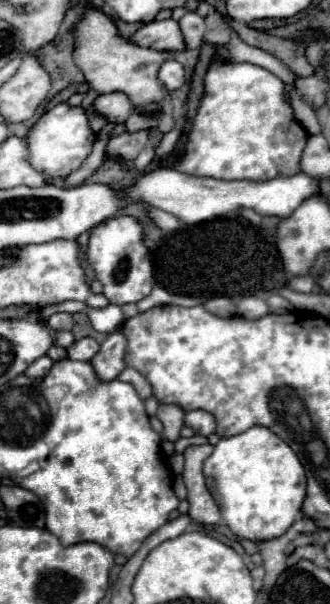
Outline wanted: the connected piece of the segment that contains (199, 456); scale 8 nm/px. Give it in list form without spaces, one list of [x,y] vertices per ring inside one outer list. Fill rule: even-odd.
[[[211,444],[203,446],[189,446],[185,456],[185,486],[187,486],[187,500],[189,500],[189,516],[195,522],[201,524],[219,524],[221,512],[211,496],[211,492],[205,486],[205,474],[203,474],[203,462],[213,452]]]

